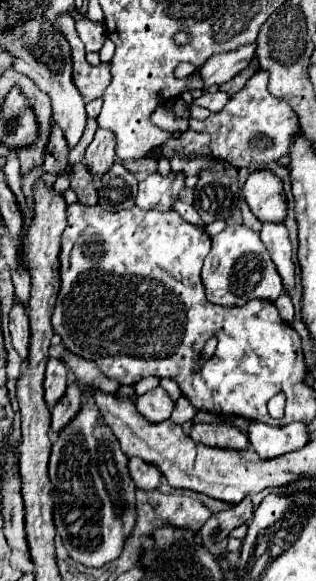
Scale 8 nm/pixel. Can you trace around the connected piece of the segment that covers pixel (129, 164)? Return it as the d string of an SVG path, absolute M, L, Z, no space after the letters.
M146 156L146 158L140 158L140 160L126 160L124 166L130 172L134 172L134 176L138 178L138 182L142 182L146 176L154 174L154 170L158 170L158 162L152 156Z

